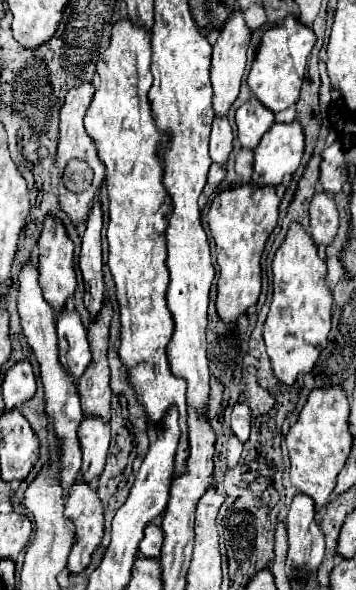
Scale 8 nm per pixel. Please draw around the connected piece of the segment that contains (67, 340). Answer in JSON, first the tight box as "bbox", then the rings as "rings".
{"bbox":[57,306,91,378],"rings":[[[69,306],[57,320],[59,338],[59,362],[75,378],[79,378],[91,362],[91,350],[87,332],[79,320],[79,314]]]}

